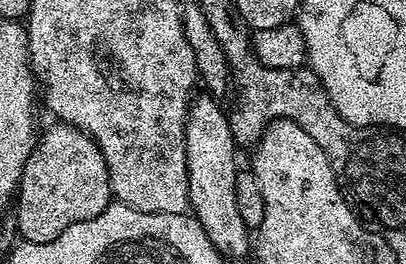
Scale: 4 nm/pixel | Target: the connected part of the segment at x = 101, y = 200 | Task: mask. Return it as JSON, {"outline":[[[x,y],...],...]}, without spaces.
{"outline":[[[54,123],[35,144],[18,183],[16,233],[22,241],[52,243],[72,223],[92,219],[111,204],[110,176],[100,147],[75,125]]]}

